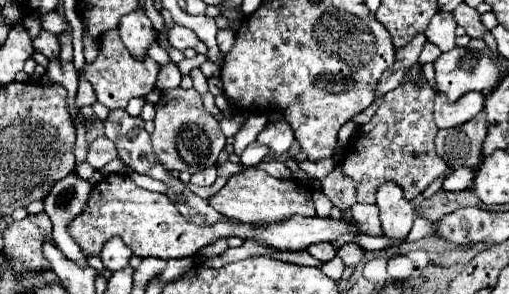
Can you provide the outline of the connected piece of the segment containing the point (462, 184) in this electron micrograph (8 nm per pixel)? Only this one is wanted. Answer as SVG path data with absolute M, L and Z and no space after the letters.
M467 167L459 168L449 174L448 178L444 180L444 186L442 188L446 191L465 190L472 186L474 177L474 170Z

